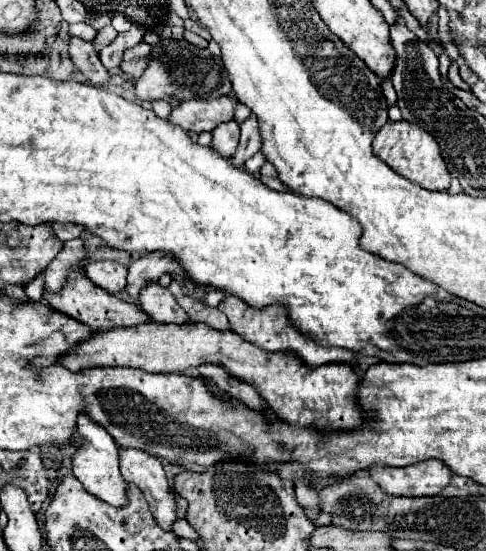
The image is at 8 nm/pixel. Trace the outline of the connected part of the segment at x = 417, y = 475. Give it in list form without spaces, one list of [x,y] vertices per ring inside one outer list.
[[[439,459],[419,461],[407,467],[373,465],[371,477],[391,495],[437,495],[451,479],[451,469]]]

